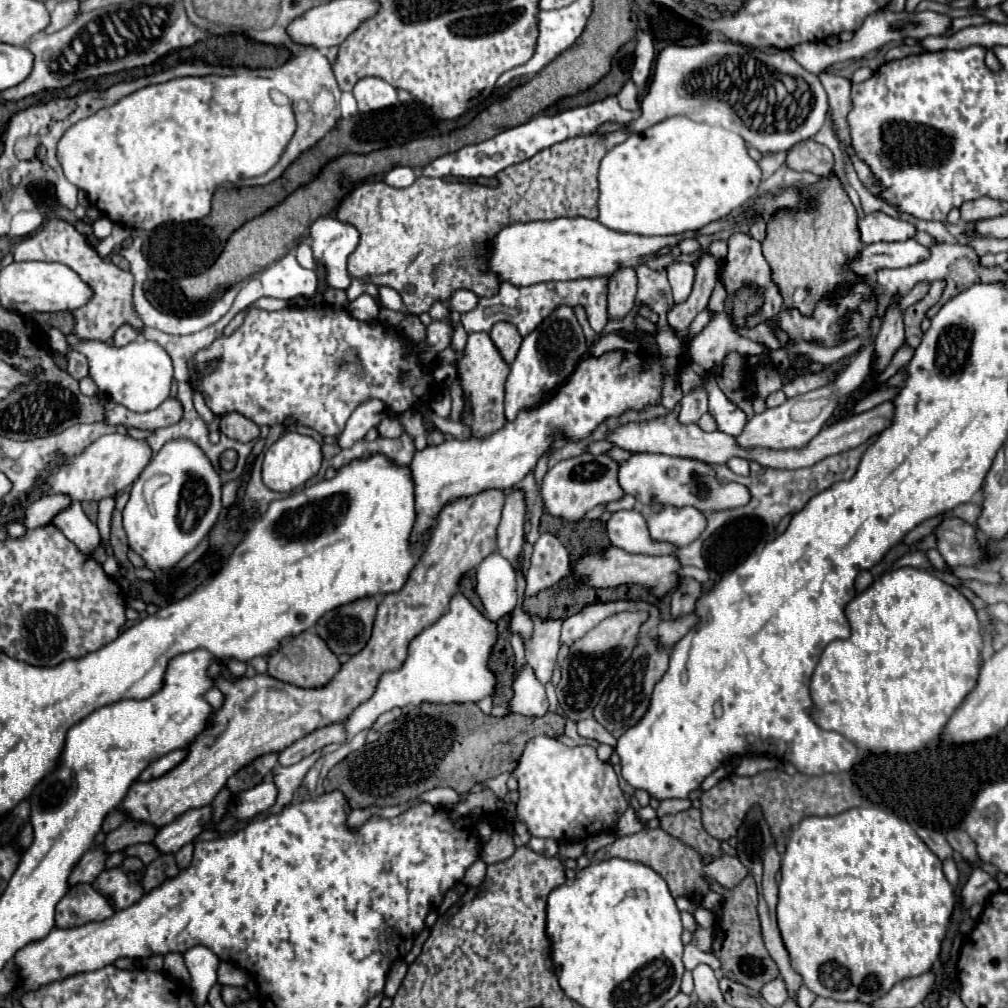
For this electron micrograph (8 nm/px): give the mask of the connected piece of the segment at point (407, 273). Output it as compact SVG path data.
M615 132L607 134L605 138L597 134L579 136L573 140L565 140L539 152L537 156L513 164L497 174L499 186L497 188L475 188L477 183L446 181L441 178L427 178L419 176L407 188L393 188L385 182L369 182L357 186L339 206L337 218L343 224L353 224L359 230L359 246L349 256L349 274L353 278L369 280L375 286L391 286L395 288L405 308L419 316L421 312L429 312L433 302L447 302L455 290L473 290L477 296L495 296L497 290L497 276L489 272L489 240L505 226L515 222L535 222L535 220L553 220L561 216L585 216L597 218L597 170L601 158L617 144L625 142L629 132Z

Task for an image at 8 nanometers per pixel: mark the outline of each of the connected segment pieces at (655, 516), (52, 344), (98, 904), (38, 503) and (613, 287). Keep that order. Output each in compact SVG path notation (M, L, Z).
M667 506L661 512L653 512L647 518L647 524L655 540L665 540L677 548L683 548L701 536L707 526L707 516L693 506Z
M52 327L47 334L49 347L53 351L65 356L67 354L67 342L63 333L57 328Z
M75 884L57 904L55 922L59 928L73 928L87 922L101 922L113 914L115 908L91 884Z
M49 494L43 496L39 500L35 500L23 514L23 526L25 528L39 528L45 526L53 520L53 516L57 512L61 512L63 508L67 508L71 504L69 496L63 494Z
M619 268L609 276L609 320L623 320L635 306L637 276L633 268Z

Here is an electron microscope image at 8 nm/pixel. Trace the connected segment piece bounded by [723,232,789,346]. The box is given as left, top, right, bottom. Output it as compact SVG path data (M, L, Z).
M737 232L731 236L729 240L729 254L725 258L725 272L723 272L723 280L725 280L725 286L727 286L727 300L725 300L725 310L731 312L731 296L743 288L743 284L751 284L751 286L757 286L763 290L763 296L765 296L765 304L763 304L763 310L761 310L761 320L765 320L769 326L771 326L771 332L773 336L779 340L779 344L787 344L789 342L789 336L785 330L781 330L775 322L777 314L781 312L781 306L783 306L783 300L781 300L781 294L779 294L779 288L775 286L775 282L771 280L771 270L769 270L769 264L767 260L763 258L761 254L761 244L753 238L749 238L747 234L743 232Z

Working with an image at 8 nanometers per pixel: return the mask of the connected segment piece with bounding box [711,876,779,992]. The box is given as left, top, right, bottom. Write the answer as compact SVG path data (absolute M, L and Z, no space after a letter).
M747 876L737 888L725 890L719 884L711 882L711 890L721 892L725 896L723 902L723 916L715 922L715 940L711 946L711 952L719 958L723 970L731 970L735 978L745 984L751 992L759 992L769 980L779 976L777 964L769 956L763 938L761 938L761 926L757 920L757 888L753 876Z

